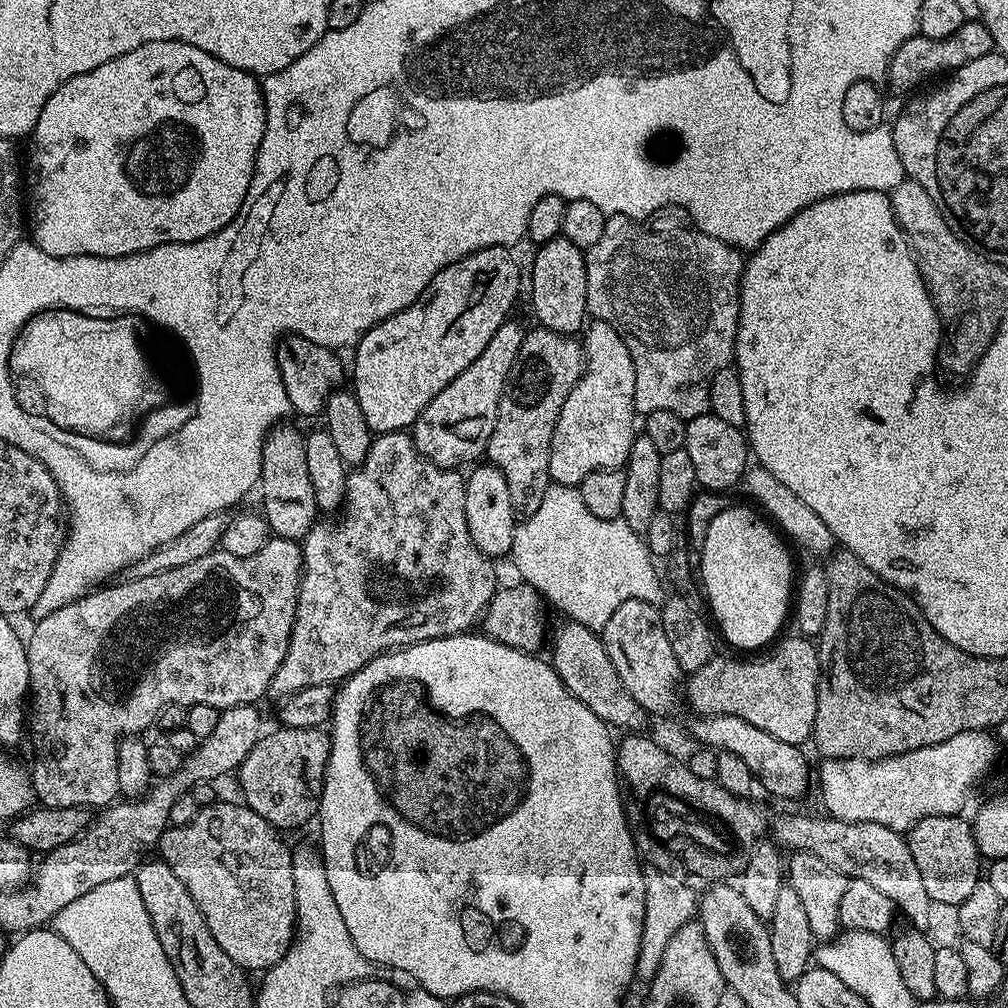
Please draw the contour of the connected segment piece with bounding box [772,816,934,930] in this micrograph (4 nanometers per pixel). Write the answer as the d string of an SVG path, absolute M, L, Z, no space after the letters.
M784 816L772 828L776 835L775 843L784 850L814 854L844 876L870 882L874 890L882 890L882 894L896 904L897 913L903 919L905 916L911 927L927 929L934 905L926 894L926 885L922 883L922 874L918 874L918 862L914 862L914 854L910 854L907 839L881 824L823 819L818 816Z

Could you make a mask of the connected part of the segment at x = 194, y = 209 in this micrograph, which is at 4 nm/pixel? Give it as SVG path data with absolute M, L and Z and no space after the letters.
M177 40L146 42L142 46L138 46L138 50L130 50L110 62L102 62L102 66L98 66L86 74L78 74L67 80L62 86L58 86L58 90L54 94L50 94L50 98L46 98L46 106L42 106L42 114L38 114L38 122L30 133L30 141L32 140L32 216L30 212L32 233L30 233L30 239L33 244L37 244L39 248L46 250L46 254L54 254L58 258L68 258L70 256L129 256L135 252L145 252L151 248L157 248L163 244L189 244L212 236L218 230L222 230L222 226L226 226L238 214L238 210L246 198L246 190L250 190L258 146L262 142L262 134L265 130L266 110L264 109L264 93L261 81L251 72L238 70L234 66L206 54L206 50L198 50L198 46L190 46L186 42L178 42Z

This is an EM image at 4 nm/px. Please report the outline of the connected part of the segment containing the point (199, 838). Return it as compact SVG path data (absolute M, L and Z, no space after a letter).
M223 802L205 804L193 820L185 824L171 825L165 828L160 836L158 845L159 859L166 861L170 866L170 870L174 870L174 875L178 877L178 882L182 882L182 886L186 886L186 890L190 890L190 898L194 898L198 910L202 910L202 918L206 918L206 926L210 926L210 934L214 934L214 942L218 942L218 946L222 946L222 950L226 950L226 954L230 954L230 958L234 963L249 973L256 971L259 973L261 970L273 968L288 953L288 947L292 944L298 931L292 848L289 845L284 845L284 840L280 836L283 835L273 824L266 822L266 818L262 818L262 814L250 810L247 804L243 802L237 802L237 804L223 804Z

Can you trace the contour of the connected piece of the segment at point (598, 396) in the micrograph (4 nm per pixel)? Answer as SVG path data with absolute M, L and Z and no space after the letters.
M593 319L583 329L582 347L584 372L574 390L570 390L566 402L562 402L562 414L558 414L552 435L548 474L553 484L579 486L586 474L594 470L623 468L628 461L630 446L638 428L638 413L634 406L634 362L630 358L630 350L626 350L626 342L622 342L622 334L618 334L618 330L614 330L608 321Z

